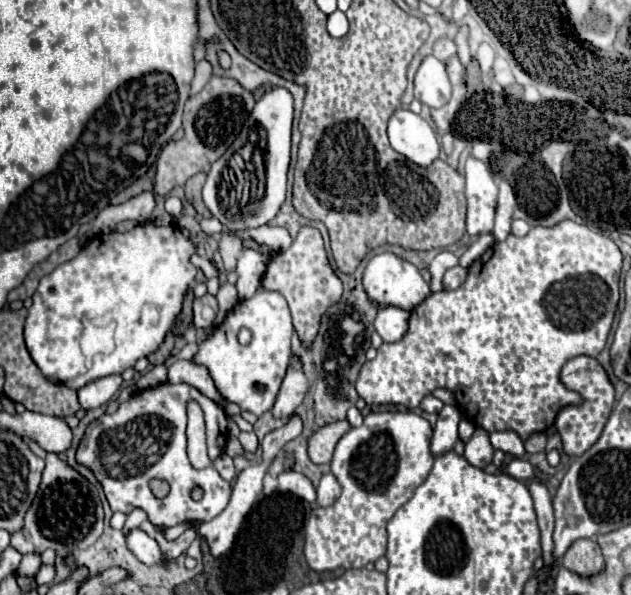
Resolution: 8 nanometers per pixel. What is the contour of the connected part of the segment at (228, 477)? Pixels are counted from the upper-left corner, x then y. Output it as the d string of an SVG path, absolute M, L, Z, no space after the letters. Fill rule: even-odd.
M228 454L218 456L218 458L212 462L212 466L218 470L218 474L220 474L226 482L232 482L232 480L234 480L236 470L234 470L234 462L232 462L232 458L230 458Z

